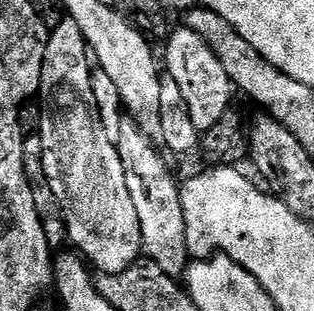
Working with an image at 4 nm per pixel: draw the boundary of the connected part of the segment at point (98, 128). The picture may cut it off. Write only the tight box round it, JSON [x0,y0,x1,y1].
[37,17,143,275]

